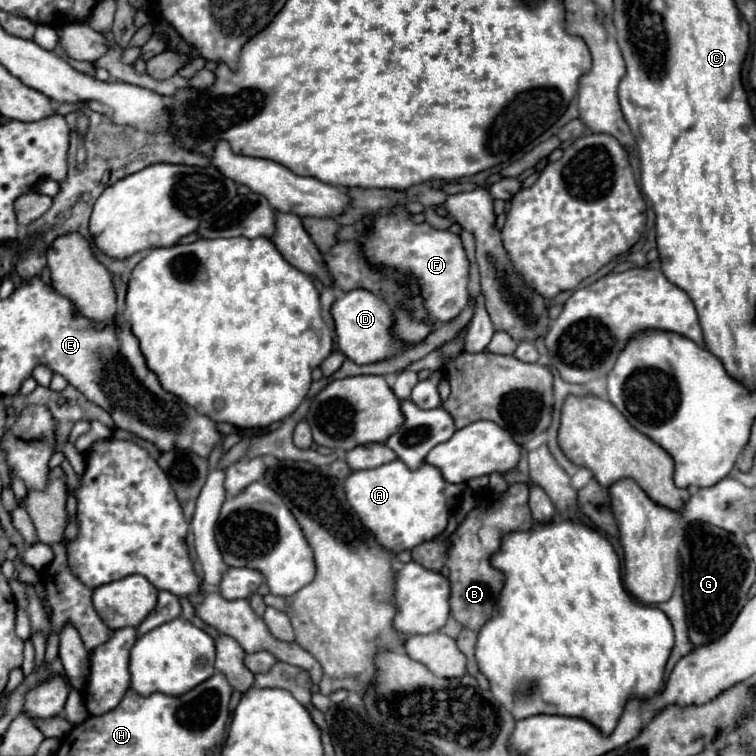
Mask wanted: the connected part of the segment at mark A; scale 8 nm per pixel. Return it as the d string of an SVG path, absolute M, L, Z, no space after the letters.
M394 460L372 470L352 472L344 482L344 492L348 496L348 502L360 516L362 524L376 536L378 544L382 544L386 550L392 550L396 554L402 550L412 550L414 546L442 534L446 530L450 510L458 504L464 488L466 484L446 482L442 472L432 464L422 464L418 470L410 470L402 460Z

